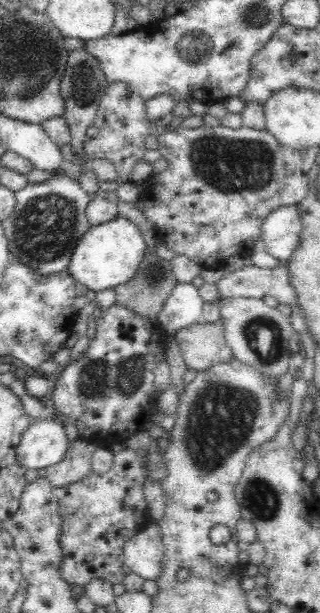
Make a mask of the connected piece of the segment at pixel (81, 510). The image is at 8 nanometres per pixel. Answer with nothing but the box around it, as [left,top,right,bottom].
[53,448,150,586]

